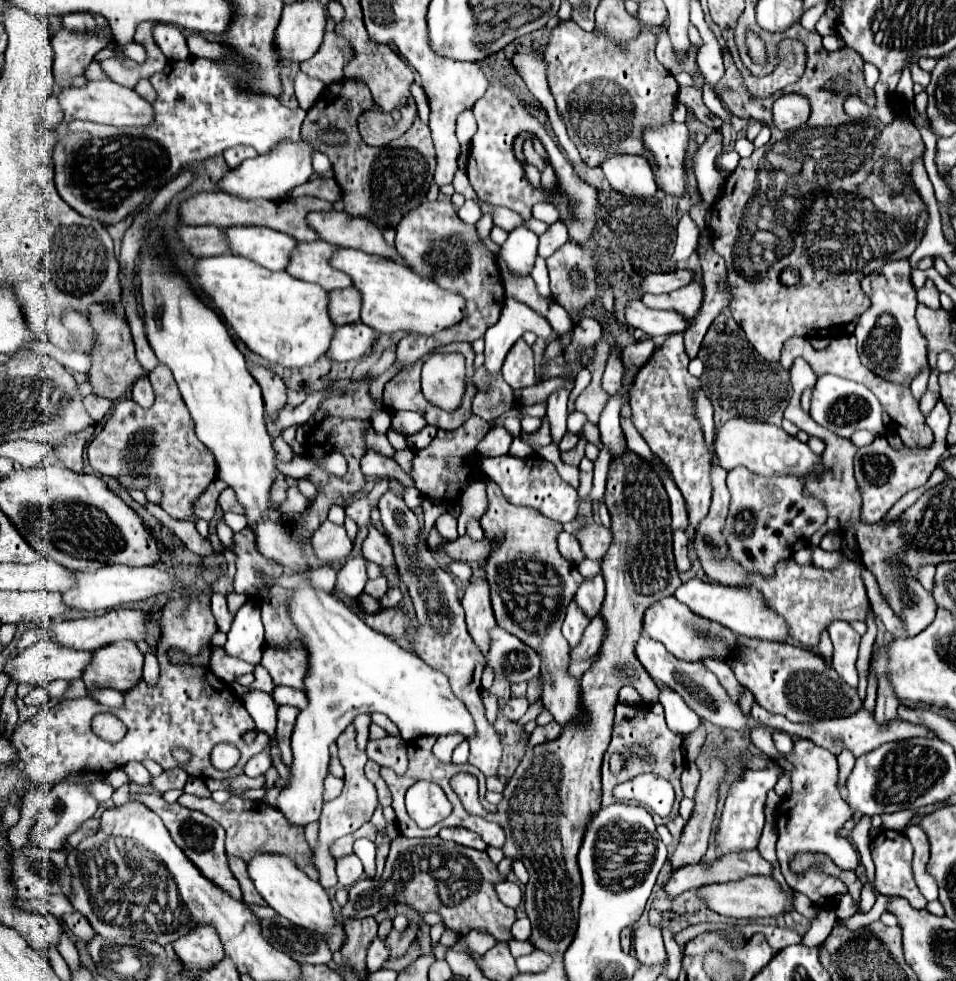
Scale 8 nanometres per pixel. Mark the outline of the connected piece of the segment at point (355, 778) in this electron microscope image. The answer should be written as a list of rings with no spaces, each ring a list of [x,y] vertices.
[[[350,724],[338,738],[338,756],[340,756],[340,762],[346,770],[346,784],[344,784],[344,790],[338,798],[334,798],[332,802],[326,802],[324,808],[322,808],[322,816],[320,816],[320,848],[314,850],[314,864],[320,872],[320,884],[324,888],[332,888],[338,884],[336,880],[336,864],[330,856],[330,844],[332,840],[340,838],[340,836],[346,836],[346,834],[352,834],[356,832],[362,824],[366,824],[374,811],[378,806],[378,797],[375,786],[365,777],[364,766],[368,761],[368,757],[365,751],[361,751],[356,748],[356,728]]]

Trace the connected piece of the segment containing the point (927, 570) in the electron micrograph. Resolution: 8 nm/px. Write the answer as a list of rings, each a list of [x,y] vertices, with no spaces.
[[[924,566],[924,568],[920,568],[918,580],[920,580],[920,584],[922,584],[928,592],[932,592],[932,588],[934,588],[934,566]]]

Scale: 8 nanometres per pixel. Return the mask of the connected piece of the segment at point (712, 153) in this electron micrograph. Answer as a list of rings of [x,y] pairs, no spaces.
[[[712,132],[704,144],[698,146],[694,158],[692,158],[692,166],[694,166],[694,174],[698,180],[698,186],[702,188],[702,200],[708,204],[714,204],[718,194],[720,194],[720,186],[724,182],[724,178],[718,174],[716,170],[716,156],[722,152],[722,136],[720,132]]]

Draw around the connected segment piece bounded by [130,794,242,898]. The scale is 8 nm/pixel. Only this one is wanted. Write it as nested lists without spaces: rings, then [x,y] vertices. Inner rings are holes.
[[[130,794],[130,800],[138,800],[146,806],[150,806],[164,822],[164,826],[168,828],[172,840],[176,842],[178,848],[182,848],[182,852],[196,864],[196,868],[212,882],[216,882],[218,886],[222,886],[224,890],[228,890],[234,898],[242,898],[242,890],[238,886],[238,880],[230,874],[228,870],[228,864],[226,864],[226,852],[224,852],[224,828],[208,818],[206,814],[202,812],[196,812],[196,810],[188,810],[184,806],[180,806],[178,802],[176,804],[166,804],[162,800],[162,796],[156,796],[156,794]]]

